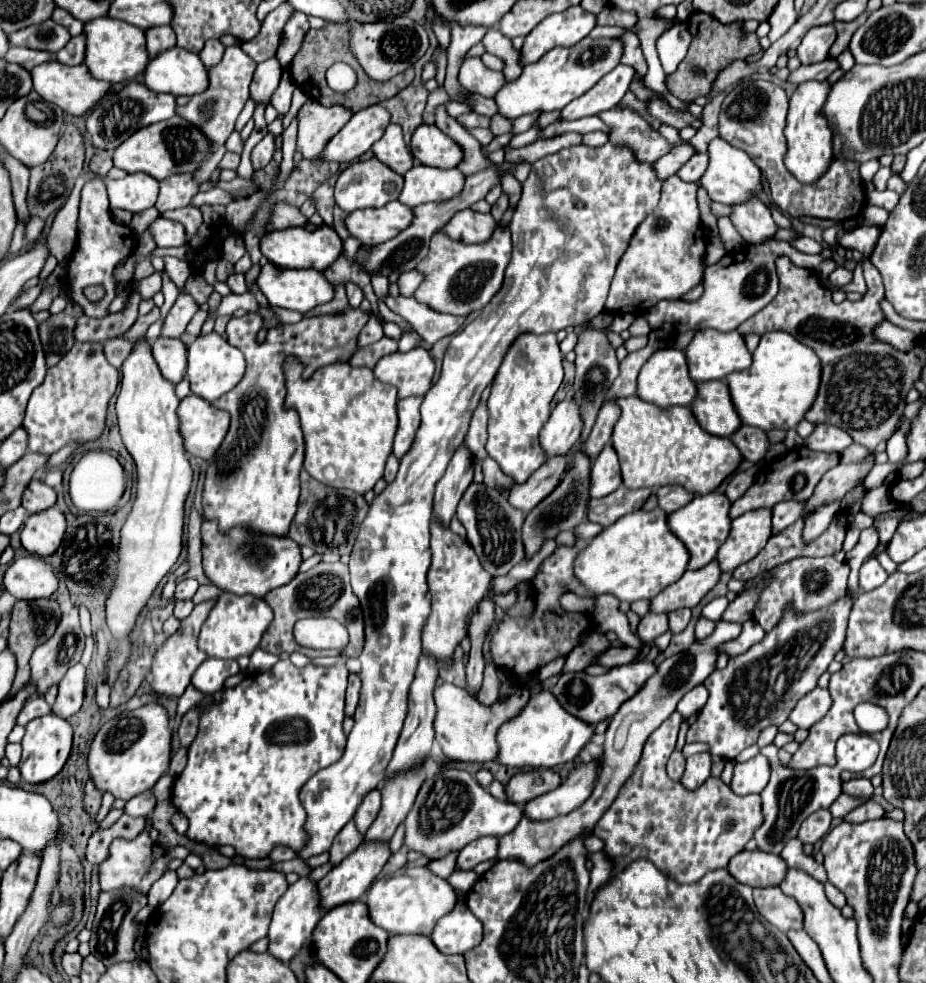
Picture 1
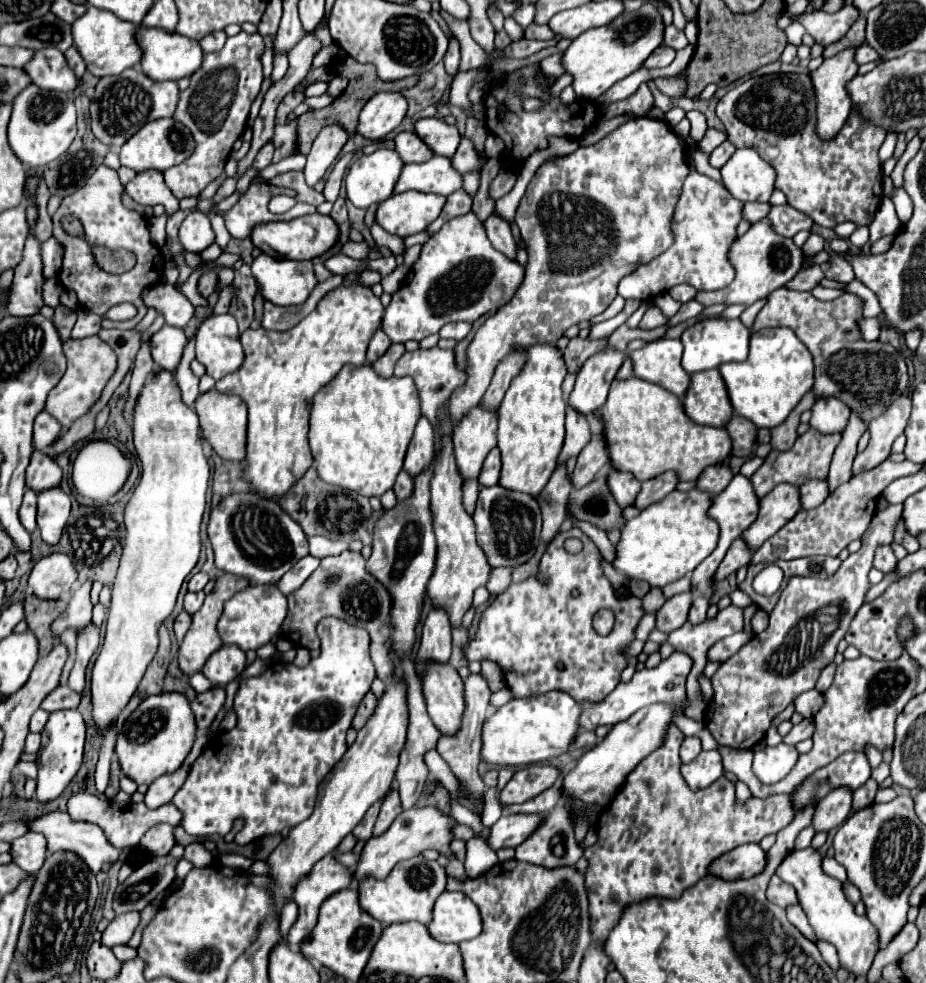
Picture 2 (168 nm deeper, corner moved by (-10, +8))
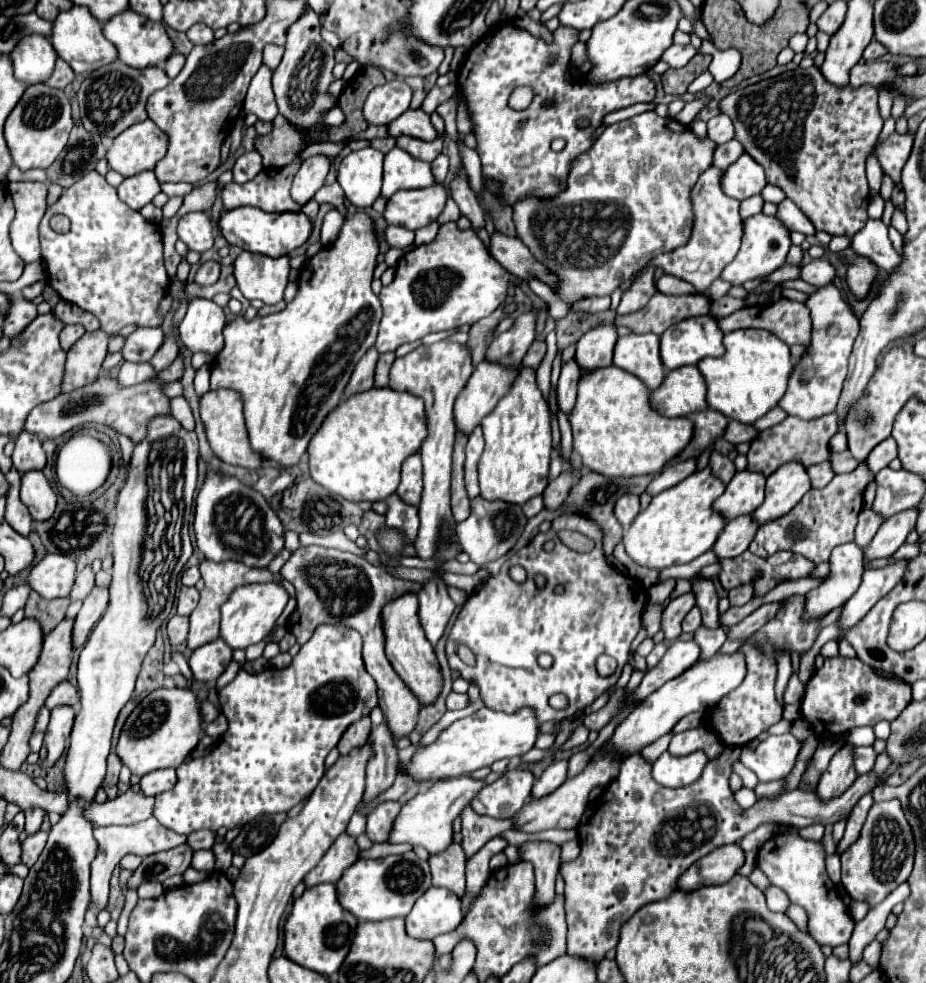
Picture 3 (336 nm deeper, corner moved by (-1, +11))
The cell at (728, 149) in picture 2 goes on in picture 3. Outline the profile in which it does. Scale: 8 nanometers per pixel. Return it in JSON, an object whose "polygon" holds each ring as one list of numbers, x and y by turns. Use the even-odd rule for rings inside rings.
{"polygon":[[734,138,725,144,717,146,713,165,715,165,715,167,719,167,719,169,727,169,727,167,729,167,729,165,733,165,733,163,743,155,743,153,745,153,743,145]]}

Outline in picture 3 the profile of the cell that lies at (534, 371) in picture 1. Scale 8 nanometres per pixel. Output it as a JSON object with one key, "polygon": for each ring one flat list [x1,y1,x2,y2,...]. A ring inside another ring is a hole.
{"polygon":[[521,367,513,389,509,389,497,407,481,421,481,427,485,435,485,451,477,469,481,497,487,501,525,505,529,499,541,495,549,485,549,459,553,443,549,405,535,383,533,369]]}

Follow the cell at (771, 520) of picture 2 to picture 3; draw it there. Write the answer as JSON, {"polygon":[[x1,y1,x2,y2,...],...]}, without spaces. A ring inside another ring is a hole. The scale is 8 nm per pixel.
{"polygon":[[789,461,783,463,775,473,767,477,765,501,753,513,753,517,763,525,777,517,783,517,791,507,801,501,801,497,811,489,811,479,807,469,797,463]]}

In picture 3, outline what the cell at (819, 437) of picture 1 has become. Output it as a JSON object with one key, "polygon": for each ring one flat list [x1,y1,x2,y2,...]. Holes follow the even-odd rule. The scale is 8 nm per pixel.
{"polygon":[[835,283,823,285,807,295,805,305,811,311,811,341,805,355,793,365,787,381,787,391,779,401,779,407,799,419,815,419,835,411,841,387,847,375,847,359,859,333,859,319,853,315,849,303,841,297]]}

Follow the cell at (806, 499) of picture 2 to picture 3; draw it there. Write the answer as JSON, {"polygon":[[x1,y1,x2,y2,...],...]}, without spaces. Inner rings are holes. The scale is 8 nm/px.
{"polygon":[[823,461,823,463,819,463,819,465,811,465,811,467,807,469,807,473,809,473,811,485,813,485,815,489,827,485,827,483,835,477,835,471,833,471,833,467,831,467,829,461]]}

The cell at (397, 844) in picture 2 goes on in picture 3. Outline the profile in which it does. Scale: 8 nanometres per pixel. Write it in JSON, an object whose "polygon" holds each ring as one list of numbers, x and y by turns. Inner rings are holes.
{"polygon":[[457,777,451,781,437,781,425,793,415,795,407,805,403,805,399,817,395,819,389,843,409,843,411,847,421,845,429,853,439,853,447,849,453,841,453,819,469,805,471,797,483,789,483,779,473,777]]}

